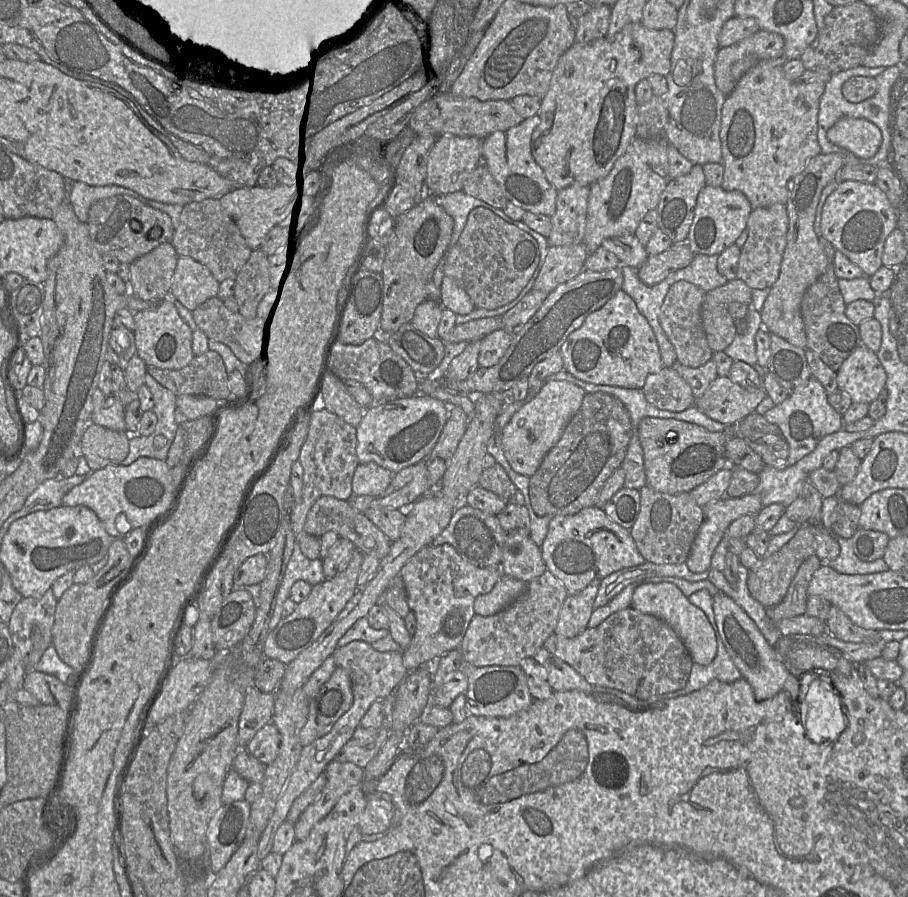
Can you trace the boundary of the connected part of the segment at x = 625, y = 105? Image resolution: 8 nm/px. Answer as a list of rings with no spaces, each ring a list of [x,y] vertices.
[[[641,22],[625,26],[620,33],[612,38],[604,37],[588,44],[574,43],[558,60],[553,71],[550,86],[541,99],[540,124],[535,128],[531,138],[531,153],[536,163],[542,168],[548,182],[557,190],[571,185],[587,185],[603,179],[613,168],[616,160],[621,157],[631,141],[636,138],[636,111],[638,104],[635,97],[635,86],[642,79],[653,74],[667,75],[671,68],[671,54],[674,46],[674,30],[654,30],[646,28]]]

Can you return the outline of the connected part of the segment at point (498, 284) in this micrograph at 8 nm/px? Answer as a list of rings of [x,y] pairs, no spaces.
[[[476,207],[470,211],[462,234],[449,251],[444,274],[453,278],[469,295],[475,308],[492,310],[514,300],[532,277],[540,258],[537,241],[522,229],[507,223],[492,211]]]

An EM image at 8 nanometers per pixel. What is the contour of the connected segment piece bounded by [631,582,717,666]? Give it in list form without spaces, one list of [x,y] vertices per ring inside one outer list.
[[[642,582],[635,589],[631,607],[665,621],[681,638],[693,663],[707,666],[717,654],[717,640],[706,614],[693,605],[682,591],[670,582]]]

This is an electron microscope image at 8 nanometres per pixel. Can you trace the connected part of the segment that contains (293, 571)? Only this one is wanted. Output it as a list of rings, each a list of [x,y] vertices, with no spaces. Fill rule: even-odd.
[[[296,542],[277,593],[276,605],[269,621],[269,632],[273,630],[283,618],[283,604],[290,598],[291,587],[298,580],[304,580],[314,586],[324,582],[326,577],[323,573],[322,559],[311,560],[307,558]]]

